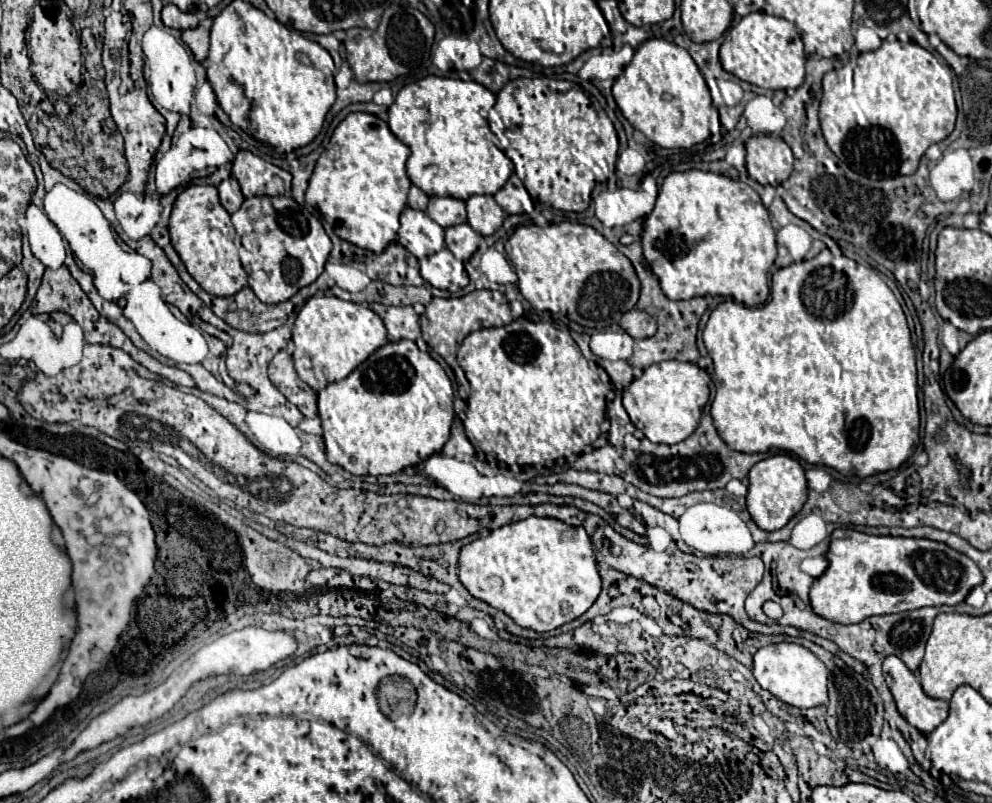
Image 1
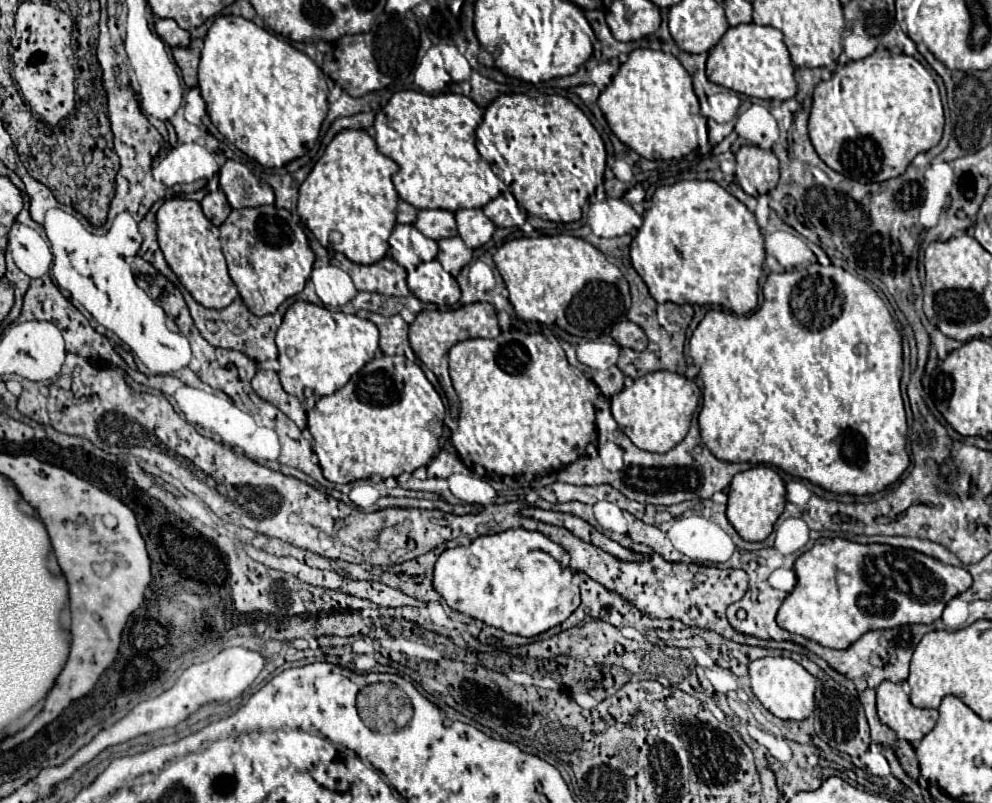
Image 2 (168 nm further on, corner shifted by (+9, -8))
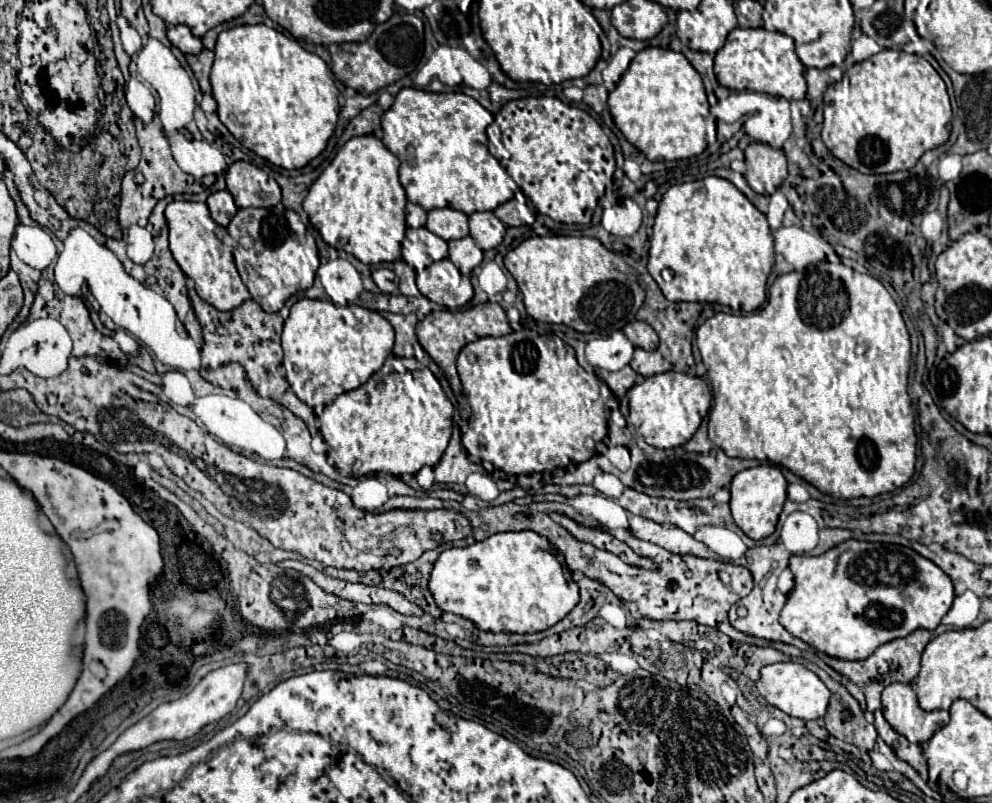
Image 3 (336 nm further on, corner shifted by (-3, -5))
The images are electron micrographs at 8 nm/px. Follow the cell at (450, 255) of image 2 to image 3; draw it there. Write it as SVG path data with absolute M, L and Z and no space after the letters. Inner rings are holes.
M463 237L449 243L449 259L463 275L471 275L471 271L483 261L483 251L473 243L471 237Z

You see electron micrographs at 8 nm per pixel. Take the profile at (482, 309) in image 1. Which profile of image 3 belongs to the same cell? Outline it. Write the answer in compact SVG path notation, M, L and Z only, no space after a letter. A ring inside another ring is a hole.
M489 302L485 305L475 305L475 307L469 307L469 309L461 309L461 311L445 311L445 309L443 311L431 311L429 315L425 315L423 321L417 323L415 333L417 333L417 339L419 339L421 347L431 355L431 359L443 369L445 377L449 379L449 385L451 385L451 389L455 393L455 399L457 399L459 415L463 419L469 419L471 417L471 407L467 403L467 397L461 393L461 381L459 381L459 375L457 375L457 369L455 369L457 355L459 355L463 345L467 345L475 339L503 337L503 335L511 333L506 312L499 307L499 304Z

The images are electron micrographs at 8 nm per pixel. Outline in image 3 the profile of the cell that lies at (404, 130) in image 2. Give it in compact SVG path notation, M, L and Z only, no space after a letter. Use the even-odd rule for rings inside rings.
M405 87L397 93L395 103L383 113L383 143L401 161L399 181L411 203L421 205L425 211L437 207L451 207L471 215L475 211L495 211L507 203L519 189L517 183L507 175L499 161L487 151L487 125L493 123L493 115L481 107L473 97L463 93L429 93L415 87Z

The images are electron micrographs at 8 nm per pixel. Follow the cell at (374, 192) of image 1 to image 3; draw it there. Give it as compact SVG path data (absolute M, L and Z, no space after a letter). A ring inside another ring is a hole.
M373 135L353 137L339 149L303 201L311 225L327 245L343 249L367 265L401 259L407 197L397 169L399 159Z

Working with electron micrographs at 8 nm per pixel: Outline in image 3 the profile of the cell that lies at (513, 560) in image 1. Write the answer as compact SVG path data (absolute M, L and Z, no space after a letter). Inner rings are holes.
M495 533L467 547L443 551L429 573L429 591L441 611L473 621L481 631L539 633L561 621L579 601L573 579L565 579L563 565L551 543L533 533Z

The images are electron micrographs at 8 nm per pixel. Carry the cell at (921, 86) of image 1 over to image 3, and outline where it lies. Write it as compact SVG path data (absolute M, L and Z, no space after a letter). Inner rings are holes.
M883 49L849 67L847 75L849 79L829 85L823 97L825 123L821 135L837 159L863 173L893 173L911 169L925 151L947 143L952 107L945 83L929 61Z

